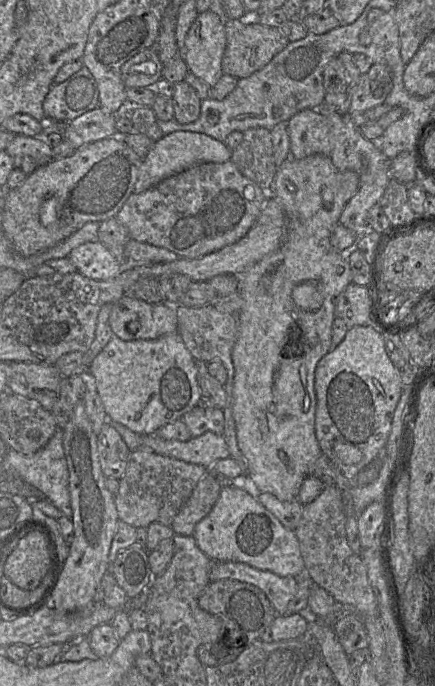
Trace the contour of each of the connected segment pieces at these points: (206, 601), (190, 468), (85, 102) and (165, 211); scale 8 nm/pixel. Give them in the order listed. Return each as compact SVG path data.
M233 579L211 582L199 597L198 605L220 619L226 616L230 620L230 629L226 630L222 643L201 644L198 647L197 656L204 666L217 666L234 661L247 647L261 637L277 615L272 603L260 588Z
M138 448L130 453L126 470L114 495L120 520L136 527L147 528L153 522L171 526L174 517L190 497L198 481L208 468Z
M83 66L65 81L54 84L43 102L48 119L68 123L99 107L99 88L90 70Z
M231 160L224 163L200 163L191 166L180 173L165 178L158 184L152 186L142 193L132 193L125 201L122 208L115 217L127 228L131 239L138 242L146 242L157 247L163 247L167 250L170 250L171 252L174 252L176 255L179 256L179 258L196 259L206 254L217 251L241 239L254 225L255 221L261 213L261 210L268 196L269 194L266 190L264 190L255 182L241 174L236 165Z

